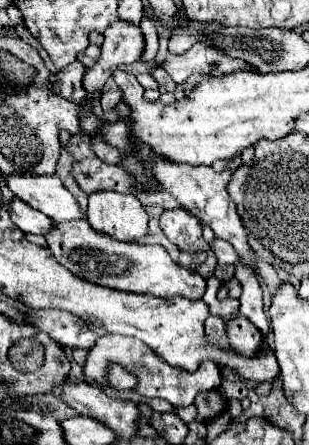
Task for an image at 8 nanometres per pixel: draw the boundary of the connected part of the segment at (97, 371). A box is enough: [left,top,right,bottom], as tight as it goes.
[83,335,221,407]

